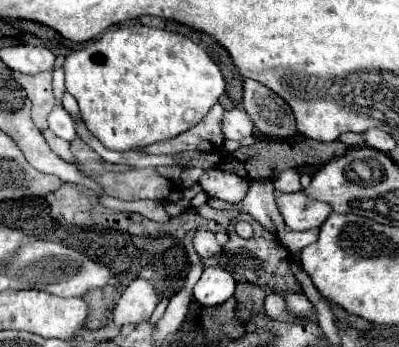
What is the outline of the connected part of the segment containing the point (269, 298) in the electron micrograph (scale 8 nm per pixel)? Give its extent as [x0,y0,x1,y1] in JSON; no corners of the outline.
[264,288,296,320]

